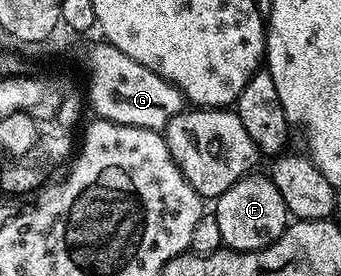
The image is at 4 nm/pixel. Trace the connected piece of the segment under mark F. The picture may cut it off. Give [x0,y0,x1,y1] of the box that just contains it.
[214,175,290,252]

